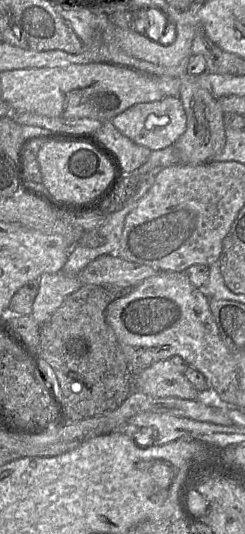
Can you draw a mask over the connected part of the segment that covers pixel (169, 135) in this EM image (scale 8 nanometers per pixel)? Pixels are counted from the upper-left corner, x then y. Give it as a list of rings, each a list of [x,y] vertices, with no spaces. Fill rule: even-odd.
[[[164,96],[159,101],[135,104],[112,118],[111,122],[131,141],[154,151],[173,145],[179,139],[186,130],[187,116],[178,97]]]

